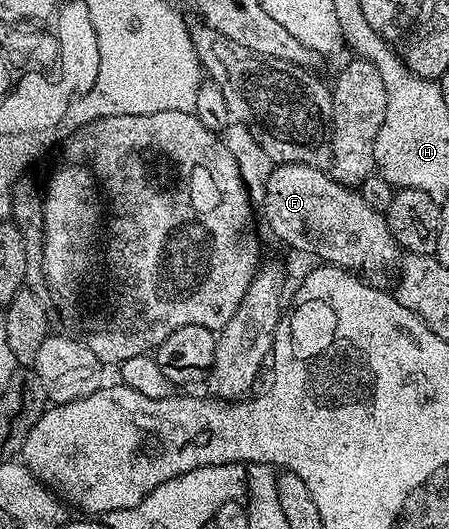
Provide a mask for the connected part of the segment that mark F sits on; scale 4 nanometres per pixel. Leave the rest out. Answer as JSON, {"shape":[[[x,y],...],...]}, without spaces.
{"shape":[[[292,162],[272,165],[261,206],[263,218],[267,221],[272,236],[280,238],[285,245],[292,246],[303,254],[316,254],[320,263],[330,264],[347,272],[360,270],[363,273],[360,274],[362,281],[375,288],[387,288],[387,285],[390,287],[396,281],[401,270],[401,247],[395,243],[386,217],[373,212],[373,208],[365,204],[358,189],[342,186],[326,169]]]}

